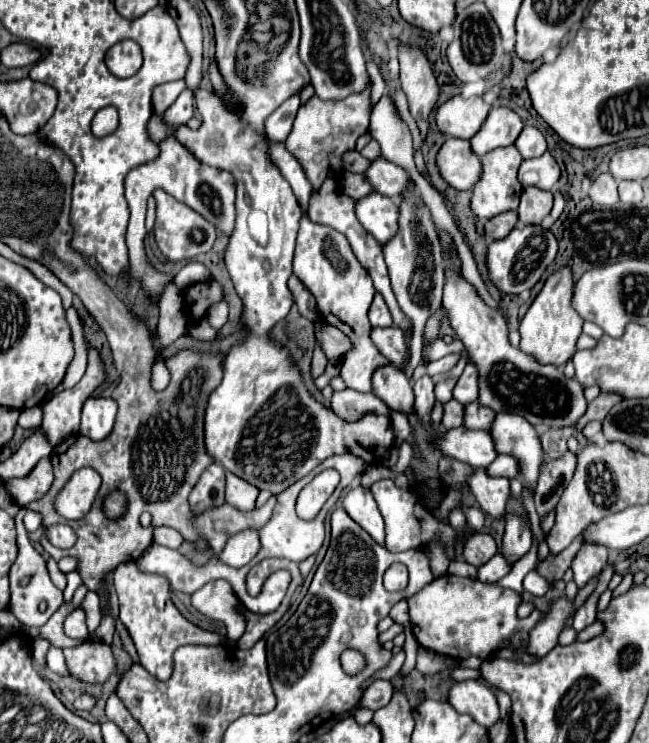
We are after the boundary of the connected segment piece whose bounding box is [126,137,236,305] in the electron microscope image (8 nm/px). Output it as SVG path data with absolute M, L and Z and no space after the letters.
M172 137L160 143L160 155L156 161L152 161L148 165L140 165L128 173L128 177L126 177L126 201L130 205L130 225L126 231L126 243L130 249L130 273L136 281L140 281L140 287L148 295L148 299L154 305L158 305L162 291L164 291L164 285L170 283L173 277L170 273L156 271L156 267L152 267L152 263L148 261L148 255L144 249L144 237L146 237L144 211L146 211L146 201L154 193L154 189L164 189L168 195L174 195L180 203L188 205L190 209L194 209L196 213L206 217L210 223L214 223L220 231L230 235L234 229L236 181L234 181L234 175L230 175L228 171L218 171L214 167L208 167L208 165L196 161L186 151L186 147L182 147Z

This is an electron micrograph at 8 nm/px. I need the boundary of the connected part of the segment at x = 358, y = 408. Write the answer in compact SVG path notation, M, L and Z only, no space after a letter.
M354 389L334 391L330 409L344 421L352 423L358 421L362 415L378 413L378 415L390 415L388 405L378 399L374 393L358 393Z

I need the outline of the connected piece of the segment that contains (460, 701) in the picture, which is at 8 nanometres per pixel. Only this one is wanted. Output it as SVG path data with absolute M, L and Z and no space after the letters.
M478 679L452 683L448 703L458 713L472 715L484 727L492 727L498 721L498 701L486 683Z

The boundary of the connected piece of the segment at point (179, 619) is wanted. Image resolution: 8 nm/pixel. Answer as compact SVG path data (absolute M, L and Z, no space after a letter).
M128 561L114 569L114 587L120 599L120 621L128 629L138 651L140 665L156 679L166 681L172 675L172 655L180 645L220 645L226 639L216 631L206 631L190 623L172 603L170 585L162 575L142 573L136 563Z

